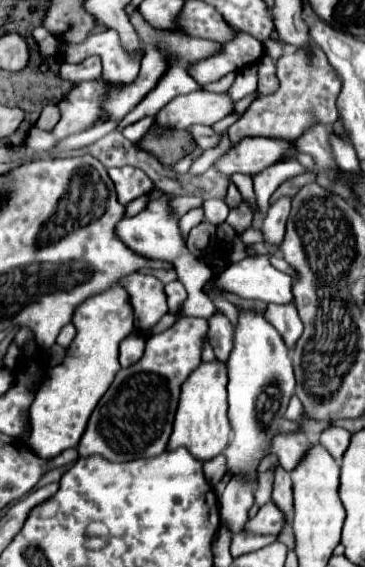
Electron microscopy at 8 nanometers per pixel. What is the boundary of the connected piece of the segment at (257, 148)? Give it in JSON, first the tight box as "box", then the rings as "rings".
{"box":[212,137,294,175],"rings":[[[246,137],[240,143],[232,145],[222,157],[218,157],[212,167],[224,175],[232,175],[232,173],[254,175],[254,173],[264,171],[268,165],[280,161],[286,149],[290,147],[294,147],[292,141]]]}

